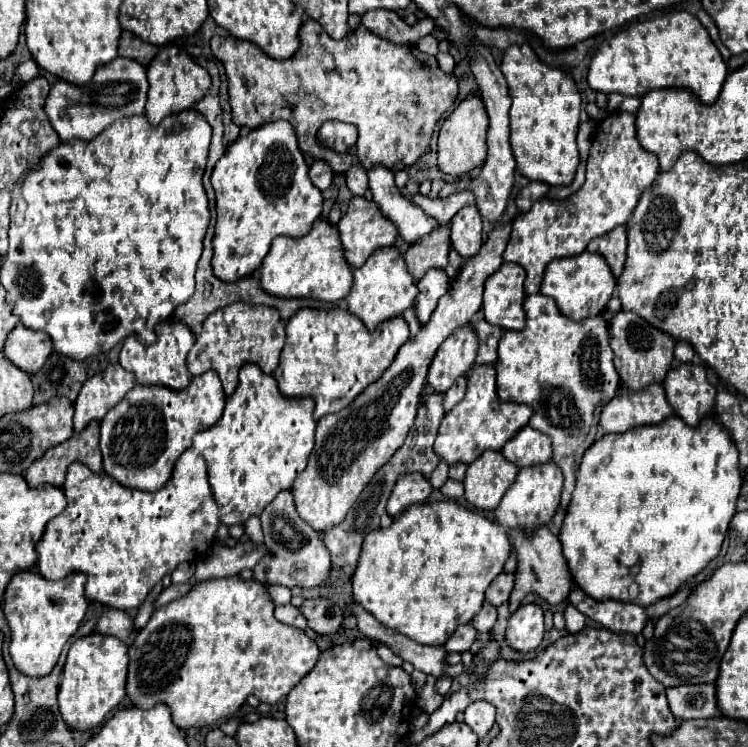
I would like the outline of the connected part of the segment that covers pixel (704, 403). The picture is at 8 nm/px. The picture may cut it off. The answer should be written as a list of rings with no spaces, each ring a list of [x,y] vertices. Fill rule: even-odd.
[[[676,363],[664,383],[666,399],[680,419],[688,425],[698,425],[700,419],[712,413],[716,389],[708,385],[706,367],[700,363]]]

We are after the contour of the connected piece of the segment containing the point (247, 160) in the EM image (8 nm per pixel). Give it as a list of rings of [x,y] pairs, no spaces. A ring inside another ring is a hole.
[[[274,121],[242,133],[216,163],[212,173],[212,187],[216,191],[216,213],[218,213],[214,241],[212,241],[214,245],[212,269],[216,277],[228,283],[254,273],[260,267],[264,255],[268,253],[274,237],[278,235],[302,237],[310,231],[312,223],[322,213],[322,193],[320,189],[316,189],[316,185],[312,185],[308,177],[308,165],[304,161],[304,155],[300,153],[296,133],[292,125],[288,125],[288,121]]]

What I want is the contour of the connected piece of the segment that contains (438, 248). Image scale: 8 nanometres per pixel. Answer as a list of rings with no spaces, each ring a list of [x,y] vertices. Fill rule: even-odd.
[[[440,225],[432,233],[424,235],[420,241],[410,245],[404,255],[406,267],[414,279],[420,279],[432,267],[446,267],[450,253],[450,227]]]

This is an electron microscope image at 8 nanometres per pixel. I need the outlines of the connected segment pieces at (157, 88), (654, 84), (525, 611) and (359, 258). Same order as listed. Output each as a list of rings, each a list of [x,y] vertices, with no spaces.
[[[168,43],[152,59],[152,65],[148,65],[148,83],[150,89],[146,101],[146,117],[152,125],[158,125],[166,115],[194,107],[206,95],[210,87],[210,75],[186,51],[178,49],[174,43]]]
[[[671,11],[645,22],[634,22],[628,27],[616,32],[602,47],[595,52],[588,67],[588,85],[594,91],[604,93],[622,93],[622,95],[644,95],[652,89],[660,87],[690,87],[700,101],[712,103],[722,91],[728,69],[722,59],[718,47],[710,39],[704,25],[688,11]]]
[[[536,603],[522,605],[508,621],[508,645],[518,651],[536,649],[544,637],[544,611]]]
[[[352,197],[346,213],[338,221],[338,231],[340,231],[340,241],[346,253],[346,261],[352,269],[364,265],[364,261],[378,249],[378,247],[392,247],[398,231],[396,225],[382,215],[382,211],[376,207],[374,201],[368,201],[366,197]]]

